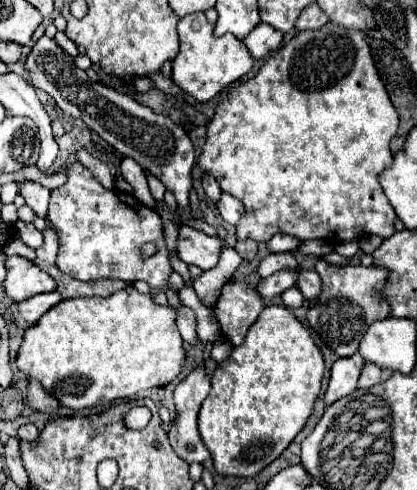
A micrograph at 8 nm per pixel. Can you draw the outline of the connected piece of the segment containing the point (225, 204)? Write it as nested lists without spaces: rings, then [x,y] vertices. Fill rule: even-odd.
[[[223,193],[223,195],[221,195],[221,201],[217,203],[217,209],[219,209],[221,217],[223,217],[229,225],[237,225],[237,223],[239,223],[239,219],[241,219],[241,215],[245,213],[243,203],[241,203],[239,199],[235,199],[235,197],[231,197],[231,195],[227,195],[227,193]]]

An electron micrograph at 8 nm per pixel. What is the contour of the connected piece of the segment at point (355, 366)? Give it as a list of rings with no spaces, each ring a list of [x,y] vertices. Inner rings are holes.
[[[355,353],[353,357],[347,357],[347,359],[337,359],[333,363],[329,389],[325,391],[327,405],[333,405],[341,397],[347,397],[357,389],[357,379],[359,379],[363,365],[365,365],[365,361],[361,361],[359,353]]]

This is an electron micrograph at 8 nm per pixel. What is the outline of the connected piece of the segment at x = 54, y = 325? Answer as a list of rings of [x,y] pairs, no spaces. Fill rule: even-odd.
[[[113,293],[109,299],[63,299],[53,311],[45,313],[37,325],[25,331],[15,363],[27,379],[39,381],[41,387],[49,395],[57,397],[63,407],[81,411],[95,405],[107,405],[115,399],[131,399],[139,391],[169,383],[181,371],[183,359],[183,341],[175,325],[175,311],[171,307],[159,307],[145,295]]]

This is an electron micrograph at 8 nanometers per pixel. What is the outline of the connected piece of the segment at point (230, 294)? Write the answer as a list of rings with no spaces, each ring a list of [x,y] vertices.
[[[229,281],[213,307],[225,339],[233,345],[241,345],[247,329],[257,321],[265,303],[259,293],[245,281]]]

